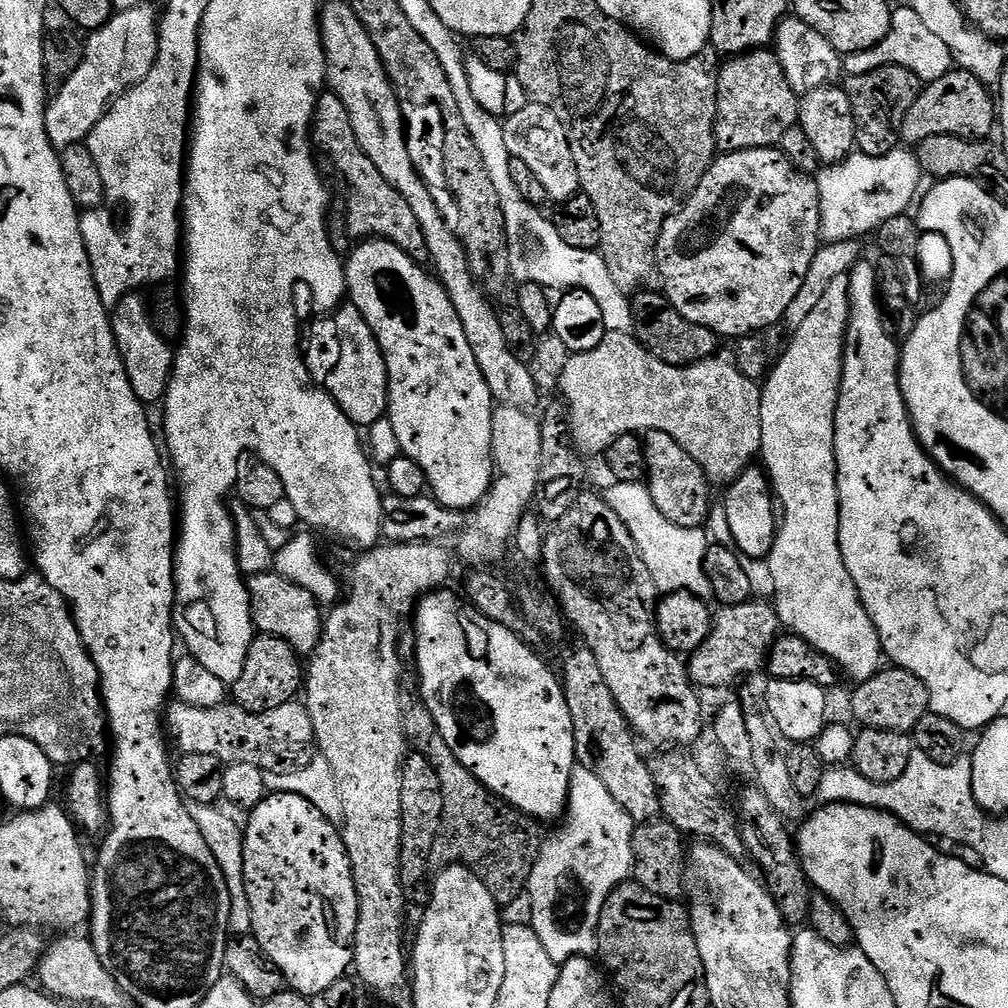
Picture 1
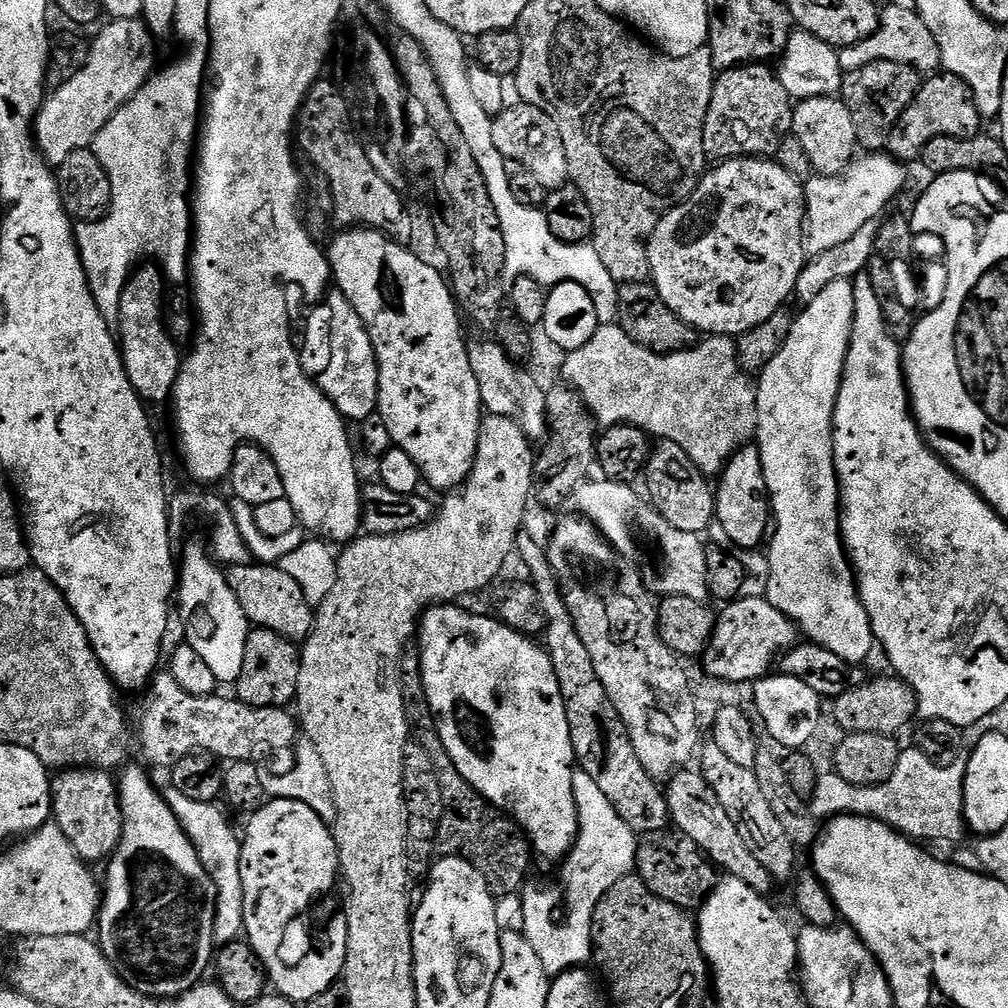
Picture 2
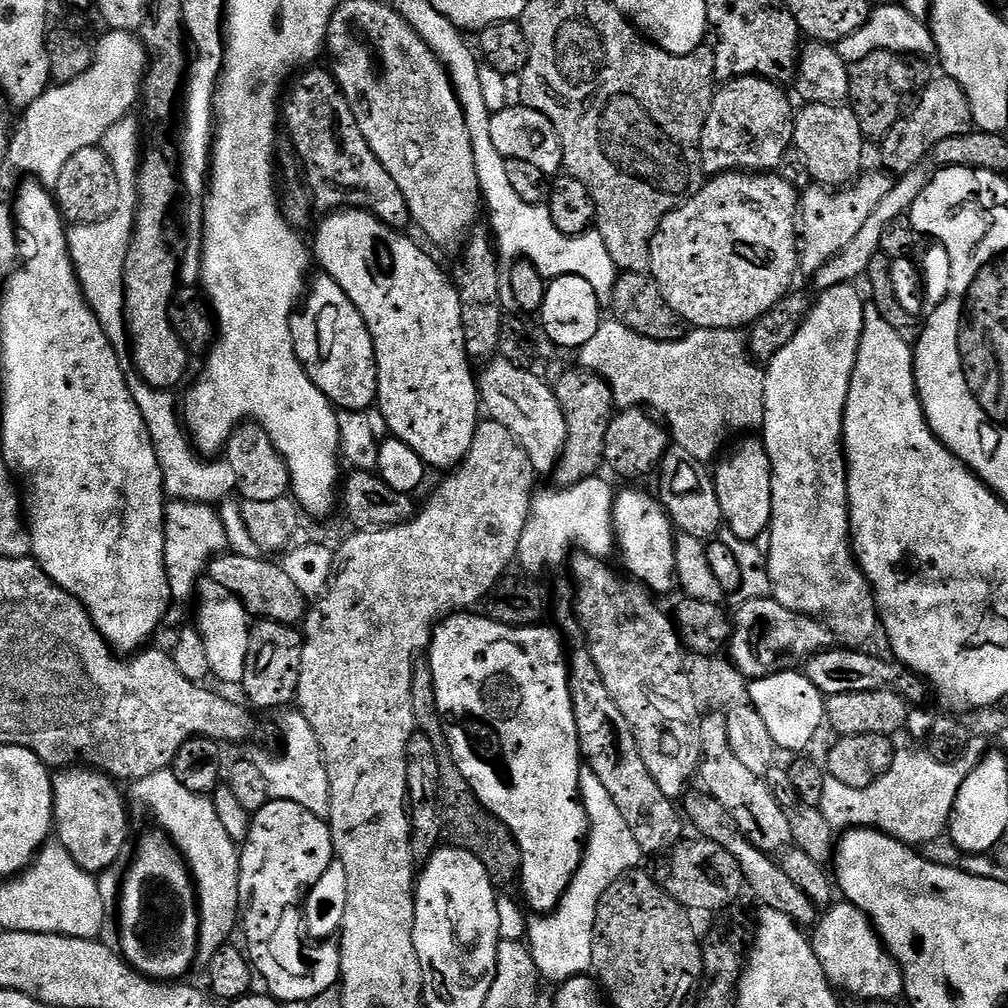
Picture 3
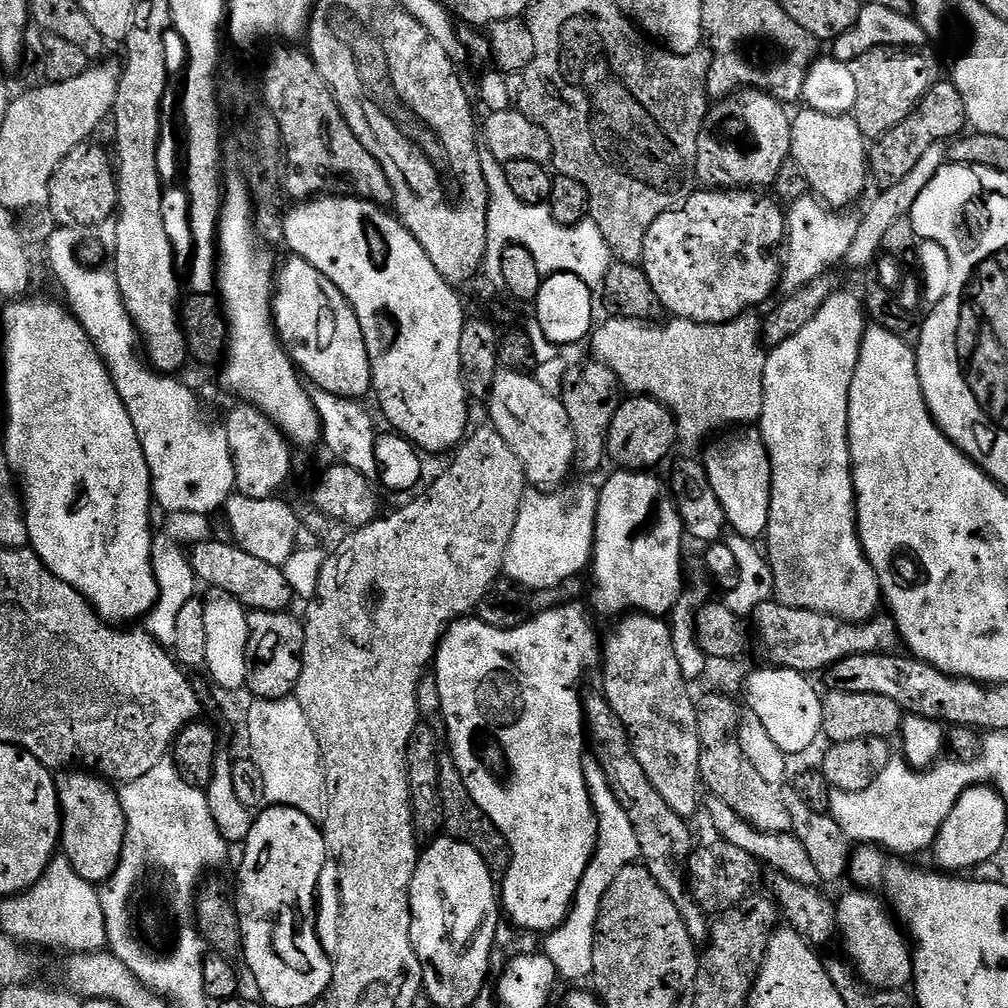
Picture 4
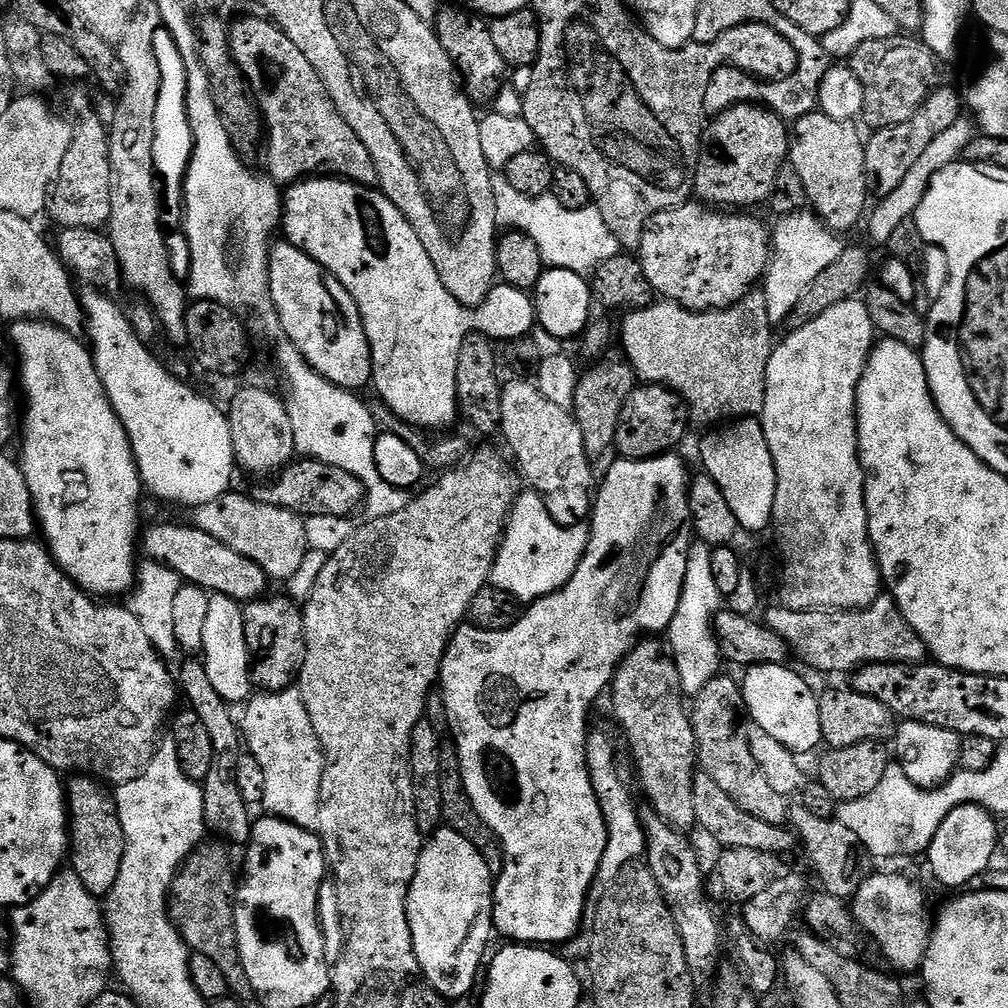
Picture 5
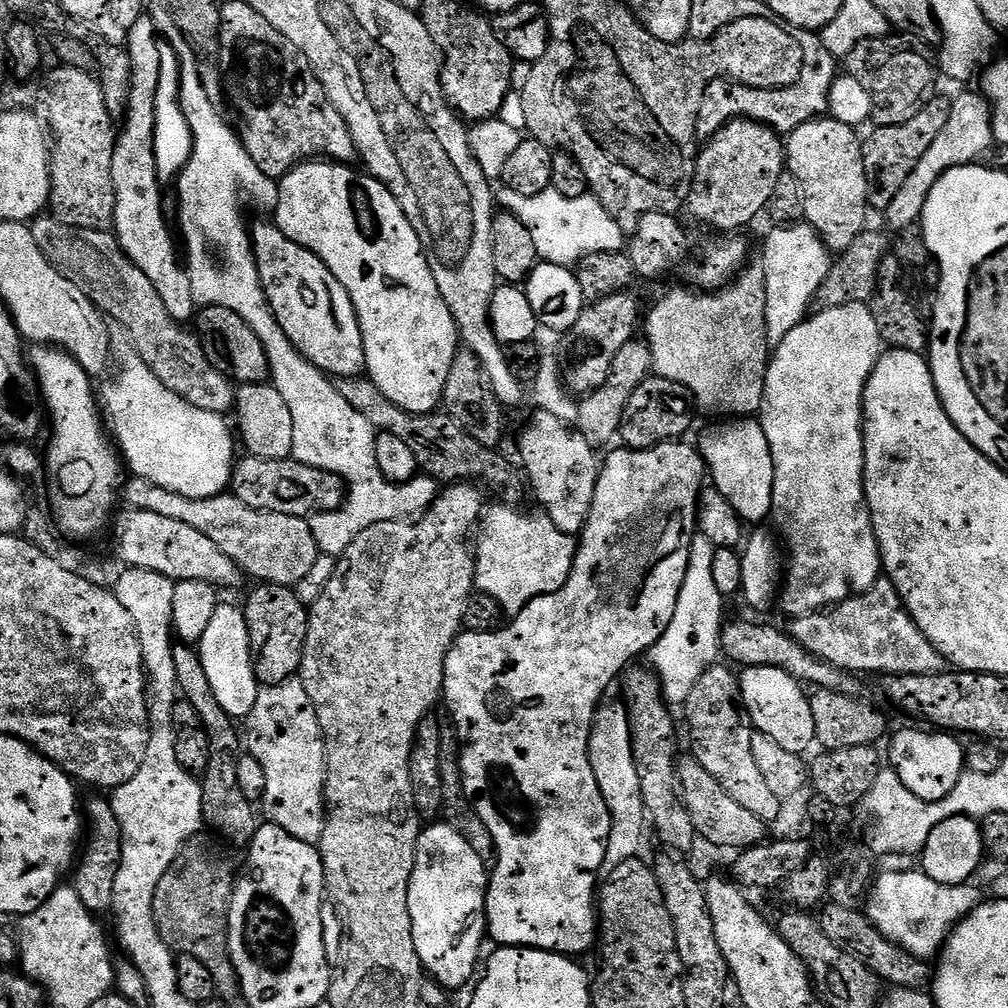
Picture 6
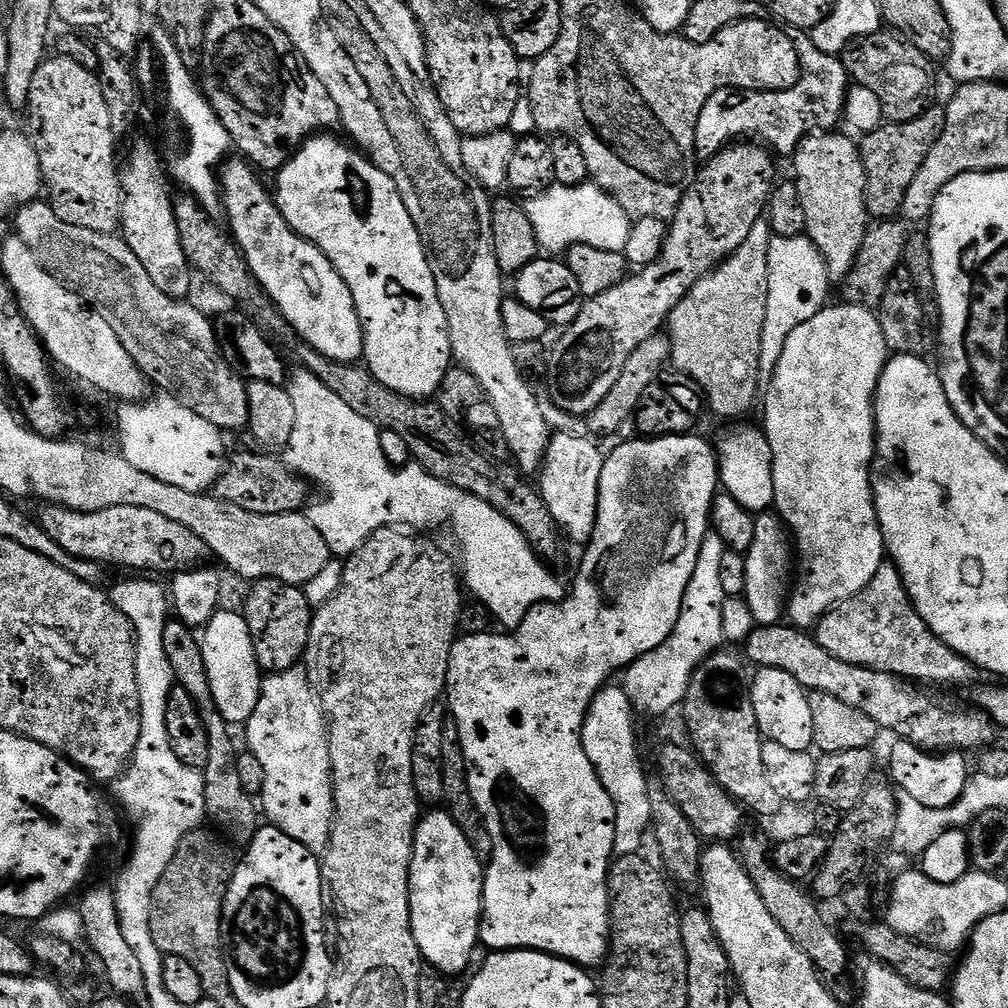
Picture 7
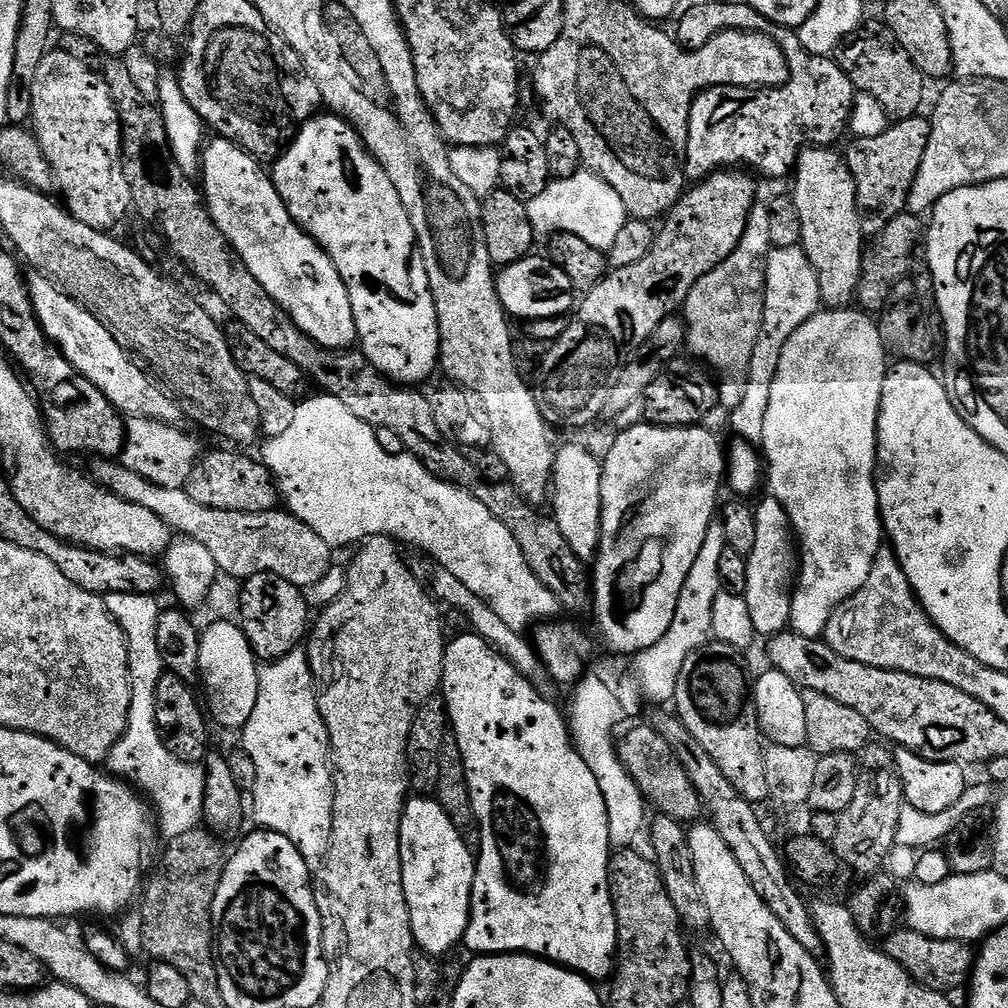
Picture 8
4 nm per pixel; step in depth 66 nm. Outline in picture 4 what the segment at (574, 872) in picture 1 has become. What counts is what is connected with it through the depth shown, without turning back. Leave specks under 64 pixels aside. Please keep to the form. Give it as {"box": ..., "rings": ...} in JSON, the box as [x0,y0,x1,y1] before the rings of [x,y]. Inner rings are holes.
{"box":[543,759,640,980],"rings":[[[585,759],[584,777],[588,793],[592,795],[592,805],[596,811],[598,822],[598,842],[596,852],[592,856],[590,866],[586,866],[586,874],[582,874],[582,882],[576,891],[576,897],[568,916],[562,926],[543,937],[543,955],[554,962],[557,977],[568,980],[580,980],[591,977],[594,966],[594,938],[596,937],[596,923],[598,910],[602,906],[602,898],[606,898],[606,890],[610,890],[610,882],[618,878],[619,872],[627,864],[635,864],[640,860],[638,834],[634,834],[634,826],[630,826],[630,818],[626,818],[626,810],[622,810],[622,802],[614,794],[608,776],[599,760]]]}

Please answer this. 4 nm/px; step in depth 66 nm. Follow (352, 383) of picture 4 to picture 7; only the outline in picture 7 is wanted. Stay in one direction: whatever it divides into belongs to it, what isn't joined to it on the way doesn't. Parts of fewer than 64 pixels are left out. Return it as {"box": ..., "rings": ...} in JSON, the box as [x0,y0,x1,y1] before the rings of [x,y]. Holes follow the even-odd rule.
{"box":[218,159,364,363],"rings":[[[229,159],[218,176],[222,193],[222,212],[223,215],[228,215],[227,227],[230,229],[230,235],[244,255],[252,277],[264,287],[265,294],[276,303],[276,309],[286,318],[293,333],[297,337],[300,336],[299,339],[303,343],[334,362],[357,363],[364,354],[364,331],[346,282],[342,282],[338,270],[334,270],[334,266],[318,246],[290,230],[286,218],[282,218],[278,210],[273,193],[269,189],[267,192],[263,182],[259,180],[261,177],[257,169],[243,159],[235,159]]]}

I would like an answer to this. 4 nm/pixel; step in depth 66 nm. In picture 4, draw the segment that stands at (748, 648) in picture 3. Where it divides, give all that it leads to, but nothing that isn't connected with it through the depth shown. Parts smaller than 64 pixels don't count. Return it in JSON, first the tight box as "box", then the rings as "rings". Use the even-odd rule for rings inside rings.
{"box":[751,598,902,674],"rings":[[[769,598],[765,604],[757,606],[756,613],[752,616],[752,624],[751,627],[754,629],[755,639],[756,636],[760,639],[760,644],[764,647],[765,654],[772,659],[769,660],[771,667],[789,668],[795,672],[805,674],[813,674],[812,672],[823,674],[828,671],[830,666],[834,666],[834,662],[842,662],[842,658],[850,658],[854,654],[892,654],[902,644],[900,631],[891,615],[877,614],[871,620],[863,620],[860,624],[851,624],[848,620],[839,620],[814,610],[791,608],[772,598]]]}

